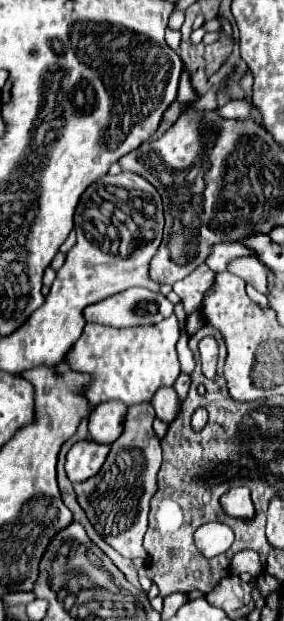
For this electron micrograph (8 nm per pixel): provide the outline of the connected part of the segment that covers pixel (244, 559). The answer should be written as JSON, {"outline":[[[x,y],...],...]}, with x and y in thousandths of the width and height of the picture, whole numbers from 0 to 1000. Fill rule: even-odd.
{"outline":[[[845,887],[824,894],[817,910],[810,910],[810,923],[824,926],[852,926],[852,923],[880,923],[880,926],[915,926],[923,923],[923,907],[901,887]]]}

